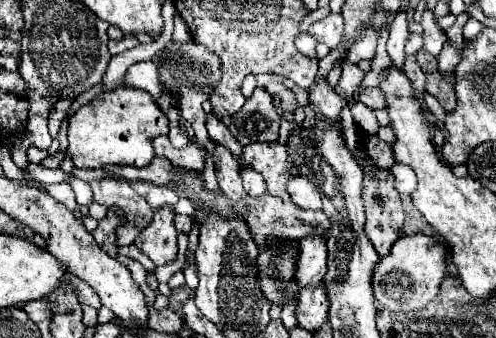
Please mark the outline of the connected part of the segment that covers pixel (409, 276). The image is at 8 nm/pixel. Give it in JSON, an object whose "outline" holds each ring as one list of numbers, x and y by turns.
{"outline":[[423,234,401,236,391,246,391,252,377,262,377,270,373,270,373,294,377,306,391,312,423,310,437,296,443,278,445,246]]}

